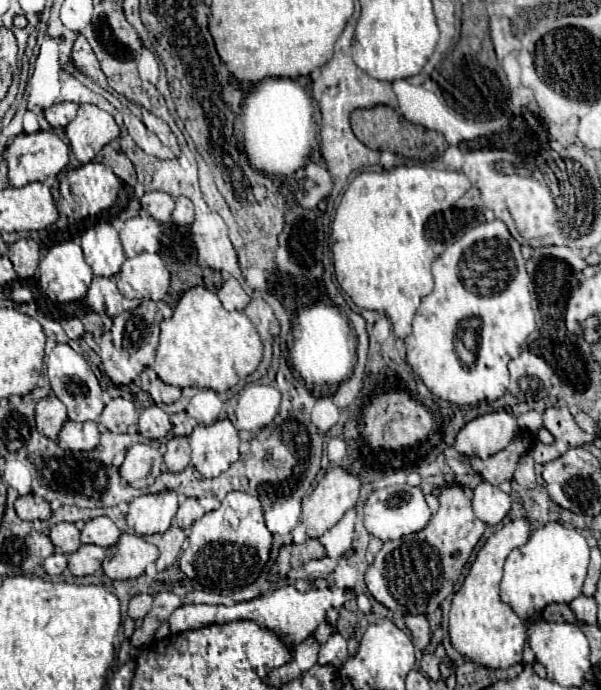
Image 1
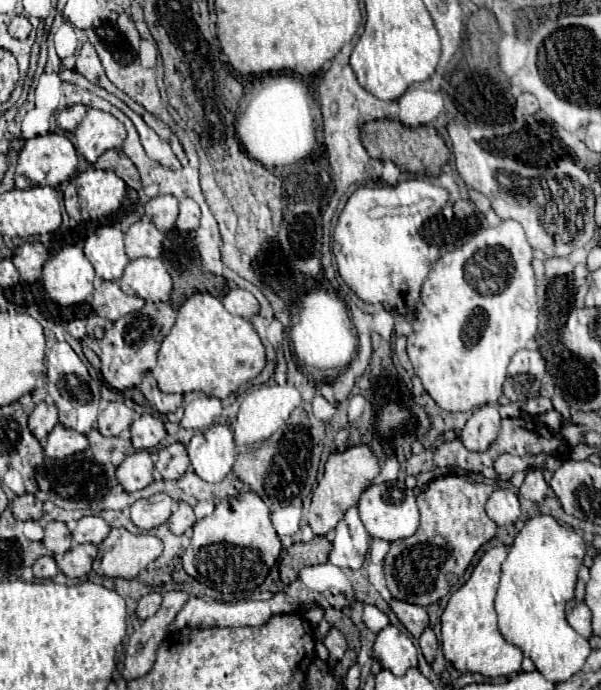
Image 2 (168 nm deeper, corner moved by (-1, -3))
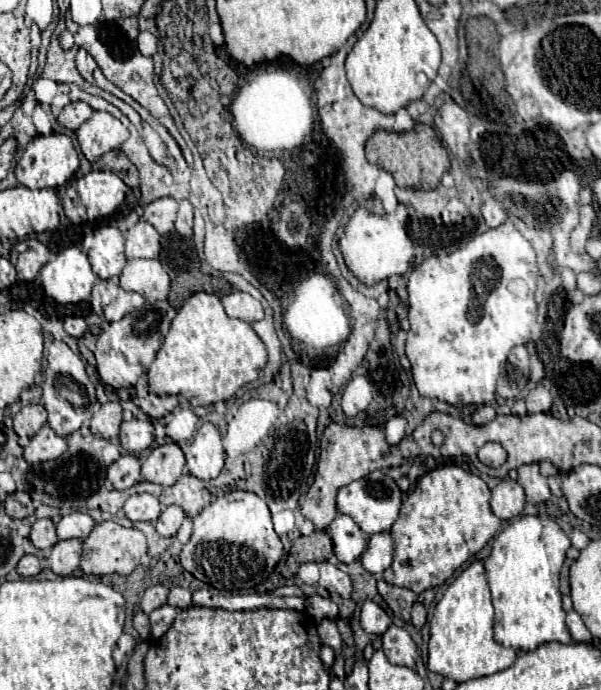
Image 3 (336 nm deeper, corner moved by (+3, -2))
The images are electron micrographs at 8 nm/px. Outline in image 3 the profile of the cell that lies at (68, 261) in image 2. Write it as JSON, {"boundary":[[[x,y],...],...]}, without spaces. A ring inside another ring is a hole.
{"boundary":[[[77,247],[63,249],[41,269],[43,289],[57,303],[79,303],[91,295],[99,277],[91,271],[91,263]]]}

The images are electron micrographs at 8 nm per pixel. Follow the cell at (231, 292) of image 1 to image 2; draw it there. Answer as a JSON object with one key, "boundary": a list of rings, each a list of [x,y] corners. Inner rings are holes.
{"boundary":[[[233,288],[231,292],[227,292],[223,296],[223,306],[231,312],[231,314],[237,314],[237,316],[243,316],[243,318],[251,318],[259,312],[259,302],[257,298],[247,292],[247,290],[241,290],[241,288]]]}

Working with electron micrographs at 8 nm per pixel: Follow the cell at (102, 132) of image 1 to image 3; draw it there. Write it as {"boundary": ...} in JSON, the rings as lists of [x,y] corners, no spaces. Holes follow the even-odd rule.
{"boundary":[[[95,111],[75,133],[83,155],[91,163],[97,161],[103,153],[121,147],[129,137],[127,127],[123,127],[119,119],[101,111]]]}

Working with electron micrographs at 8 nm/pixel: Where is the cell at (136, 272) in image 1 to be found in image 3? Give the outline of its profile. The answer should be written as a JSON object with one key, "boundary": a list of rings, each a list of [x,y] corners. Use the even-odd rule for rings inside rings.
{"boundary":[[[133,259],[121,271],[121,287],[135,291],[147,301],[167,299],[169,275],[157,259]]]}

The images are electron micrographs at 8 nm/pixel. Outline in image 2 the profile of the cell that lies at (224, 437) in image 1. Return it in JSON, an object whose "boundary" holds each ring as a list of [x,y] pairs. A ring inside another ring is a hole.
{"boundary":[[[213,424],[191,438],[187,452],[197,476],[205,482],[221,482],[235,462],[233,434],[227,424]]]}

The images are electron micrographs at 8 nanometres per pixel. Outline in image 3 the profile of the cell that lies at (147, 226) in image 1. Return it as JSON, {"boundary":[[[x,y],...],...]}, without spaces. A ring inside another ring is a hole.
{"boundary":[[[139,219],[139,223],[135,227],[131,227],[127,233],[125,233],[125,257],[127,261],[133,261],[133,259],[157,259],[160,262],[159,239],[161,235],[145,221],[145,219]],[[139,257],[157,257],[157,258],[139,258]]]}

